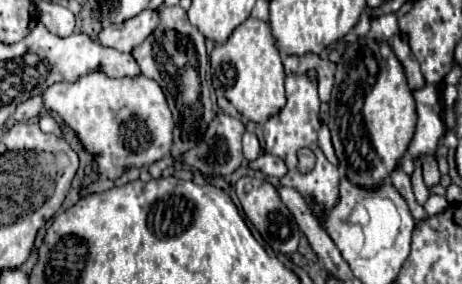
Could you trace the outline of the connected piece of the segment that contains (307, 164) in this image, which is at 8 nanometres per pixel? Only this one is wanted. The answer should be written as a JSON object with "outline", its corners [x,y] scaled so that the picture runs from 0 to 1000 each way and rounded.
{"outline":[[[654,518],[645,532],[645,595],[654,609],[667,609],[680,588],[680,539],[667,518]]]}

